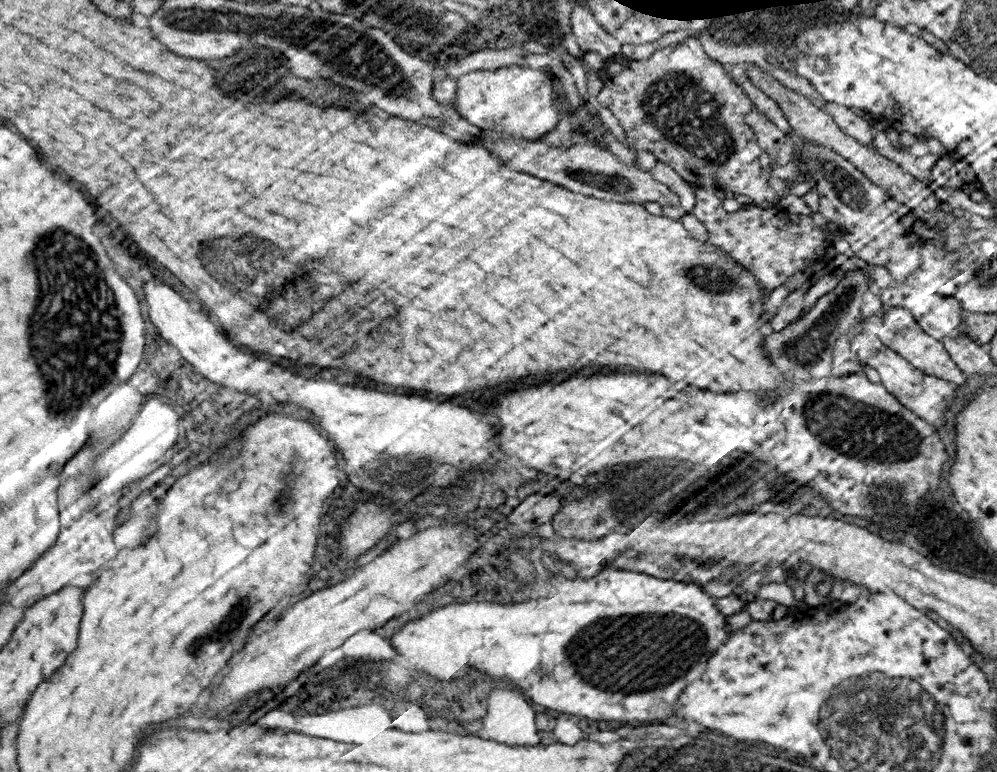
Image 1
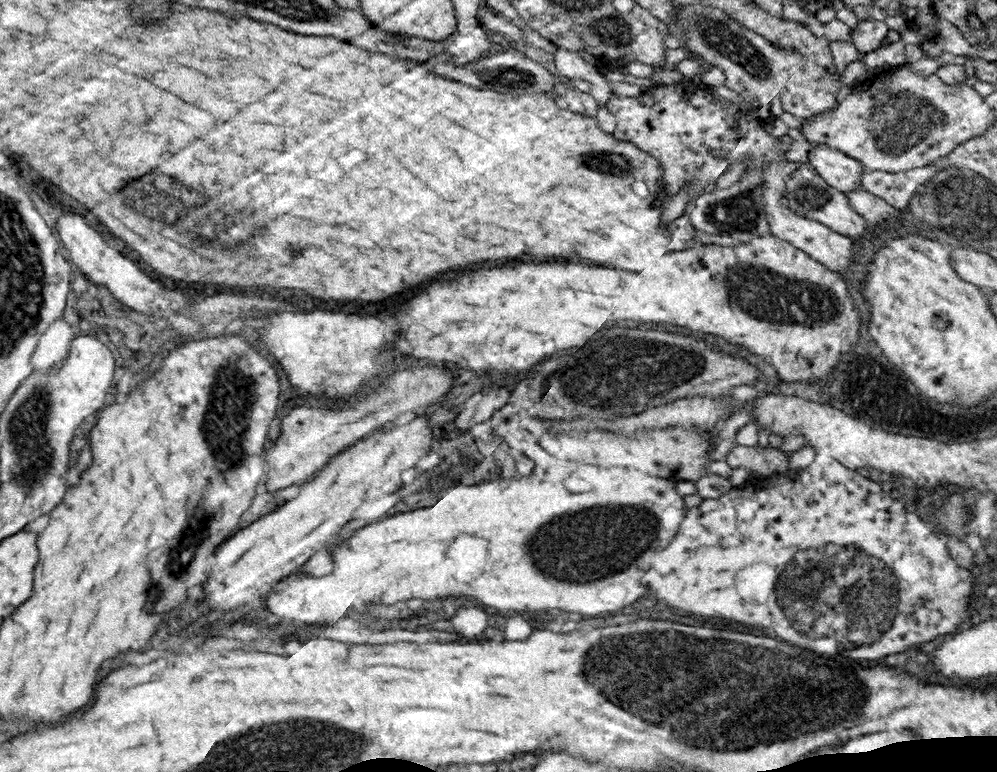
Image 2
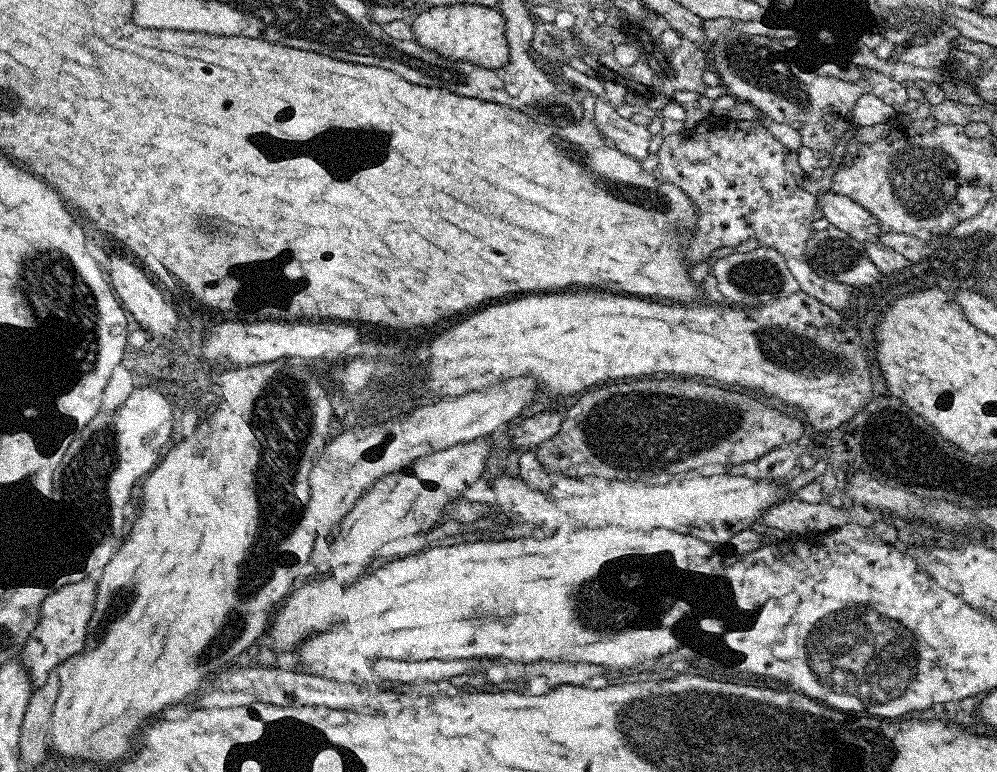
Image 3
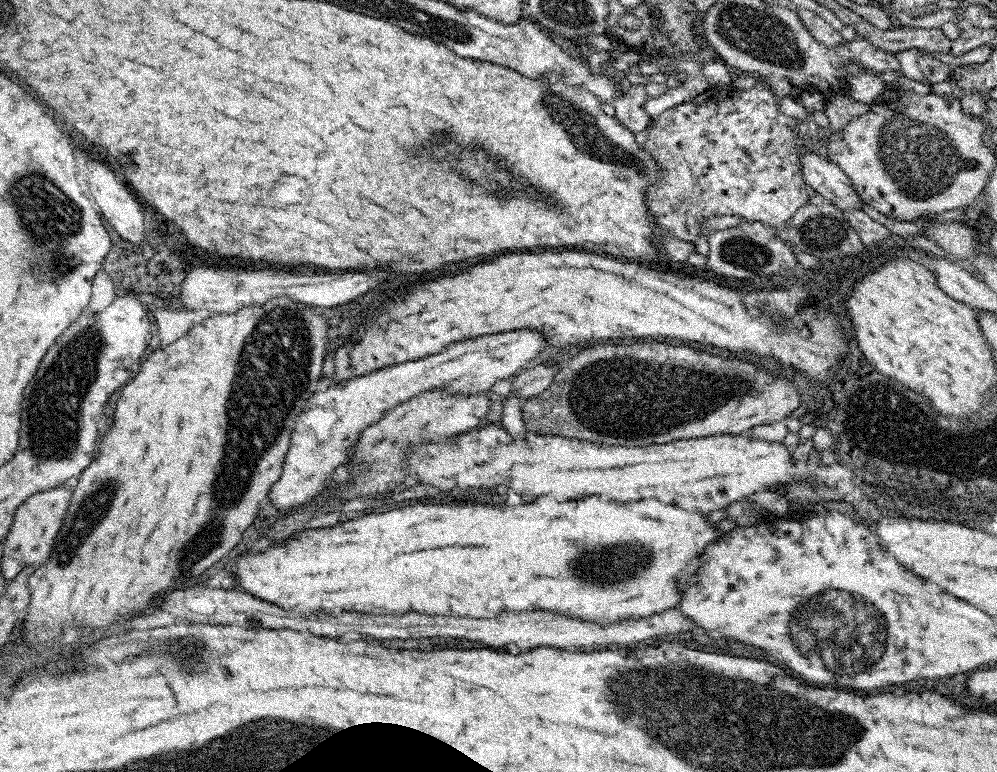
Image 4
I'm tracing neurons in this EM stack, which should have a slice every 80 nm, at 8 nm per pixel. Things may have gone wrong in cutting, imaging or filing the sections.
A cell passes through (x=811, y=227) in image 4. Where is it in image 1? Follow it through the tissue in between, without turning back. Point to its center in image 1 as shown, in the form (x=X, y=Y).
(x=897, y=328)

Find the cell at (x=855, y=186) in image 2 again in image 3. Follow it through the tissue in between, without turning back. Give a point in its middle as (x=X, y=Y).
(x=841, y=212)

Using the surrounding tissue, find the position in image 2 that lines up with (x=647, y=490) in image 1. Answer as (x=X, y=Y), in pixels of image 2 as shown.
(x=602, y=360)

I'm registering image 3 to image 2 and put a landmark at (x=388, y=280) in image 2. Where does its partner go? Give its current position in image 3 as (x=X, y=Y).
(x=435, y=313)

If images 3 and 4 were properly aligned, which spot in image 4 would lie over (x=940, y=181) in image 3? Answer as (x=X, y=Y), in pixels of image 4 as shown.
(x=938, y=162)

